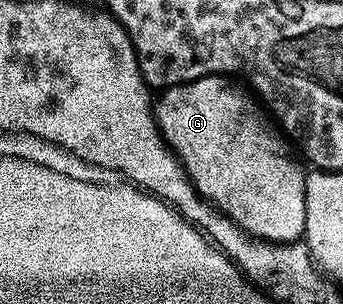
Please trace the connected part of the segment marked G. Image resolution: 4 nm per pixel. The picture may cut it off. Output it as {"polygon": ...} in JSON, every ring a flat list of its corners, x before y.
{"polygon":[[205,76,165,89,159,95,162,97,159,100,157,97,152,104,158,134,181,162,199,197,227,216,241,232,270,244,301,241,306,234,307,169,298,165,299,157,268,115,267,109,245,87,237,86,242,87,224,76]]}

